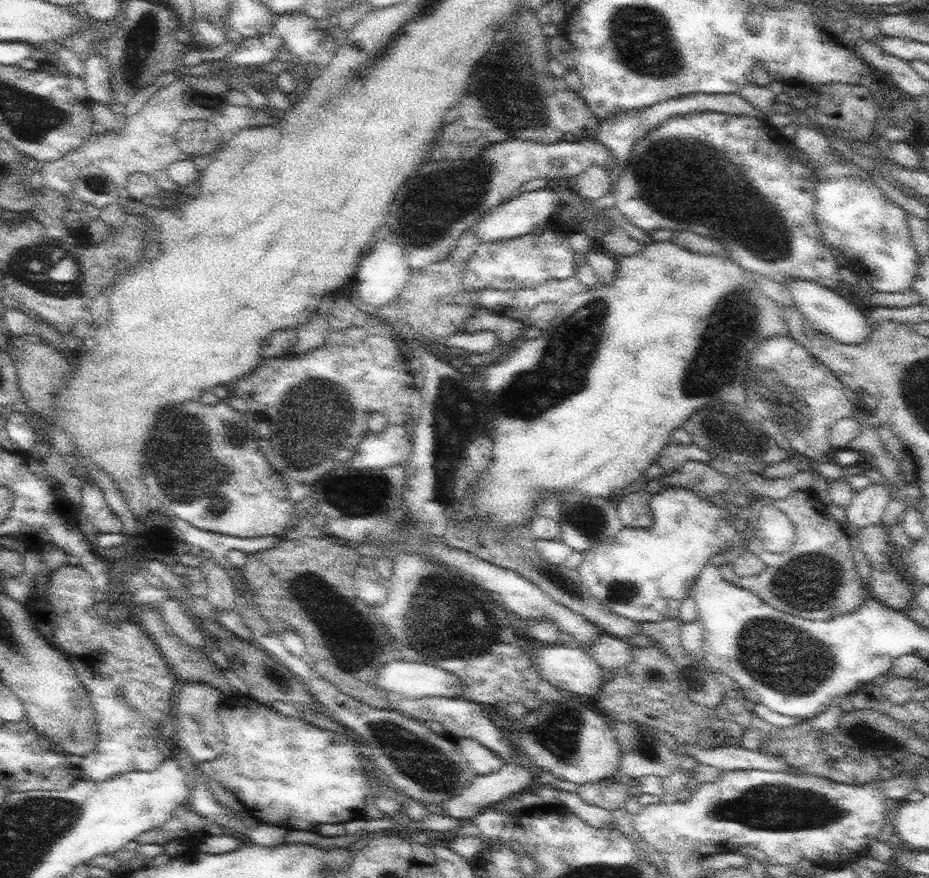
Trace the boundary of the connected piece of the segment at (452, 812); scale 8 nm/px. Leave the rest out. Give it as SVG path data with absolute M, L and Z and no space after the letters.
M506 763L498 772L477 775L468 788L442 802L442 806L449 816L472 820L500 800L529 790L538 773L518 764Z

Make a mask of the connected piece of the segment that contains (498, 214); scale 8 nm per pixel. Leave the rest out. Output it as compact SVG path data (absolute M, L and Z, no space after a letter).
M548 188L532 191L529 193L518 194L514 198L510 198L508 202L497 206L491 212L475 225L476 236L478 242L494 242L496 240L508 240L508 238L518 238L524 234L535 232L537 228L541 231L549 223L549 218L556 211L560 204L558 196L554 194L554 190Z

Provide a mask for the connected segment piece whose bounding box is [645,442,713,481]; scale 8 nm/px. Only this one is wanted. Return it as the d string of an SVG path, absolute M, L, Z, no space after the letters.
M694 443L669 444L660 452L658 459L650 466L645 478L652 481L661 477L667 477L672 471L682 468L688 460L709 462L713 460L710 452L703 450Z

